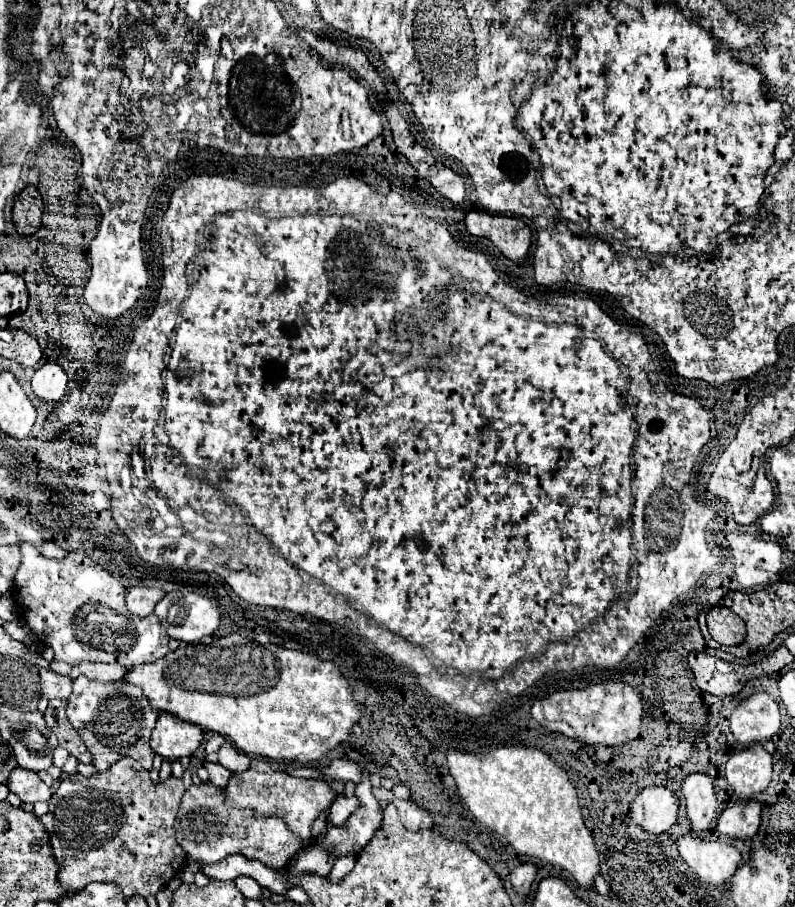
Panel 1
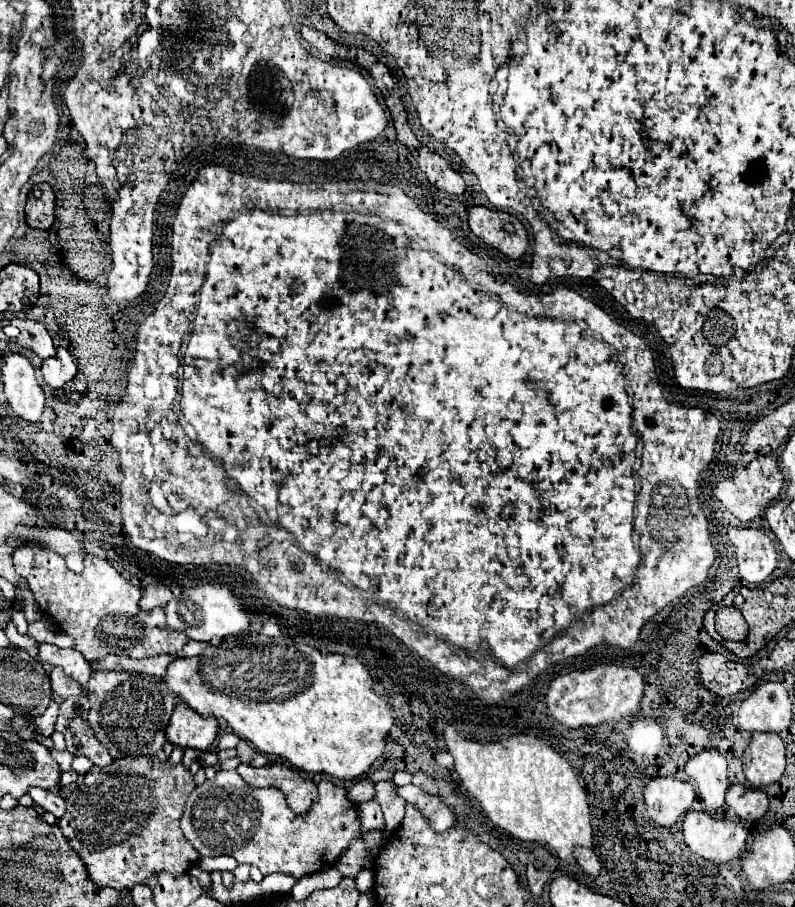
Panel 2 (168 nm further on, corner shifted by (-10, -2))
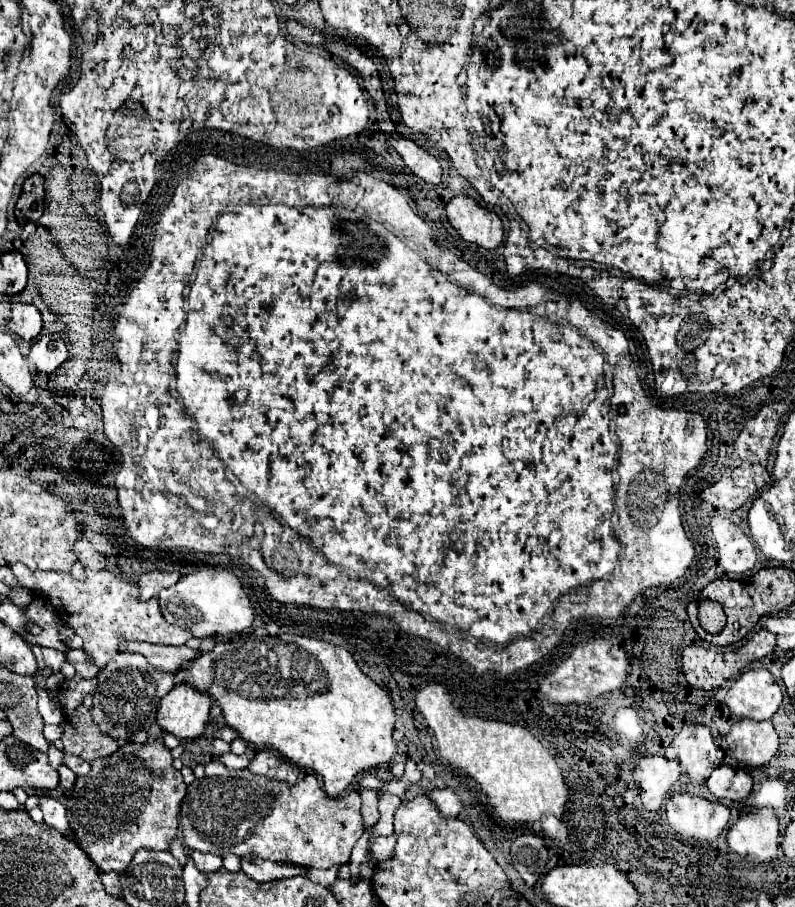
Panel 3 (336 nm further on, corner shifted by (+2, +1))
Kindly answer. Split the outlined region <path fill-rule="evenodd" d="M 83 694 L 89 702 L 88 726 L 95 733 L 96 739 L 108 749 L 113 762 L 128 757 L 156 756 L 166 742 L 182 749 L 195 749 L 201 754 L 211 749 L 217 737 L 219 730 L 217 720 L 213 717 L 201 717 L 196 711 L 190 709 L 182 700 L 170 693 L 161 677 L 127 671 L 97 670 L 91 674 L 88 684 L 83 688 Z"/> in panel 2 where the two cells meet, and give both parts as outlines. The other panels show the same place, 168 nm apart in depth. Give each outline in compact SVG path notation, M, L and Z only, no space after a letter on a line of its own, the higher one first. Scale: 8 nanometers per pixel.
M97 670L83 694L89 702L88 726L108 749L113 762L136 756L156 756L166 743L165 731L179 698L170 693L161 677L127 671Z
M179 700L166 726L165 738L175 747L195 749L201 754L211 749L219 730L218 724L213 717L201 717Z

